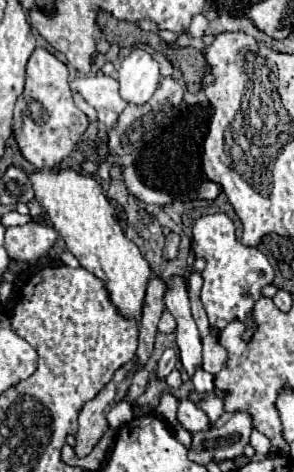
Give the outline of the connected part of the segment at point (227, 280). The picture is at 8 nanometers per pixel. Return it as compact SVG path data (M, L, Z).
M211 213L199 217L193 225L193 239L191 251L197 259L205 259L207 267L203 269L203 287L201 287L201 301L207 311L211 327L223 331L231 321L241 321L245 325L243 339L251 341L257 331L257 323L253 319L253 307L257 299L263 297L261 289L275 279L275 269L271 267L269 259L257 249L247 247L235 237L235 225L225 213Z

